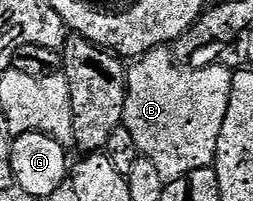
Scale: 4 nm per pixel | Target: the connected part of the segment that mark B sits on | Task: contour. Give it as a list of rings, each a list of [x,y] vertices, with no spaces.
[[[169,46],[157,47],[129,66],[122,119],[122,125],[134,137],[137,152],[158,167],[165,182],[215,164],[233,85],[231,70],[176,67],[170,50]]]

